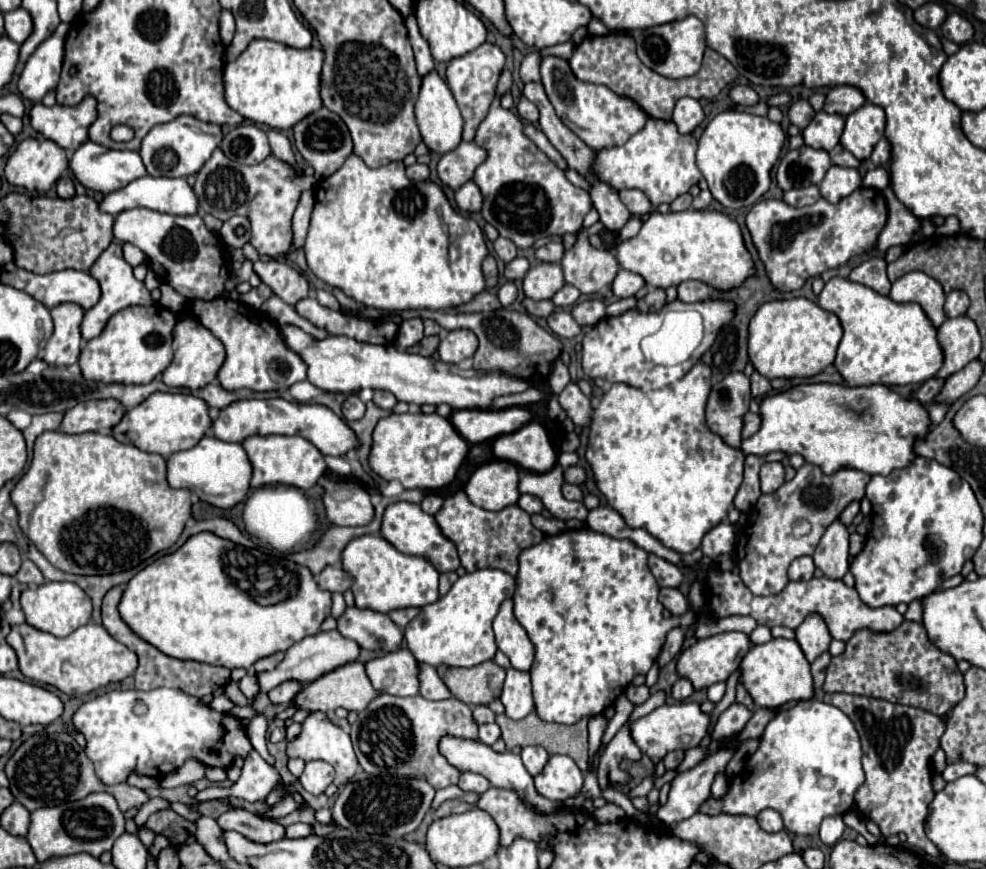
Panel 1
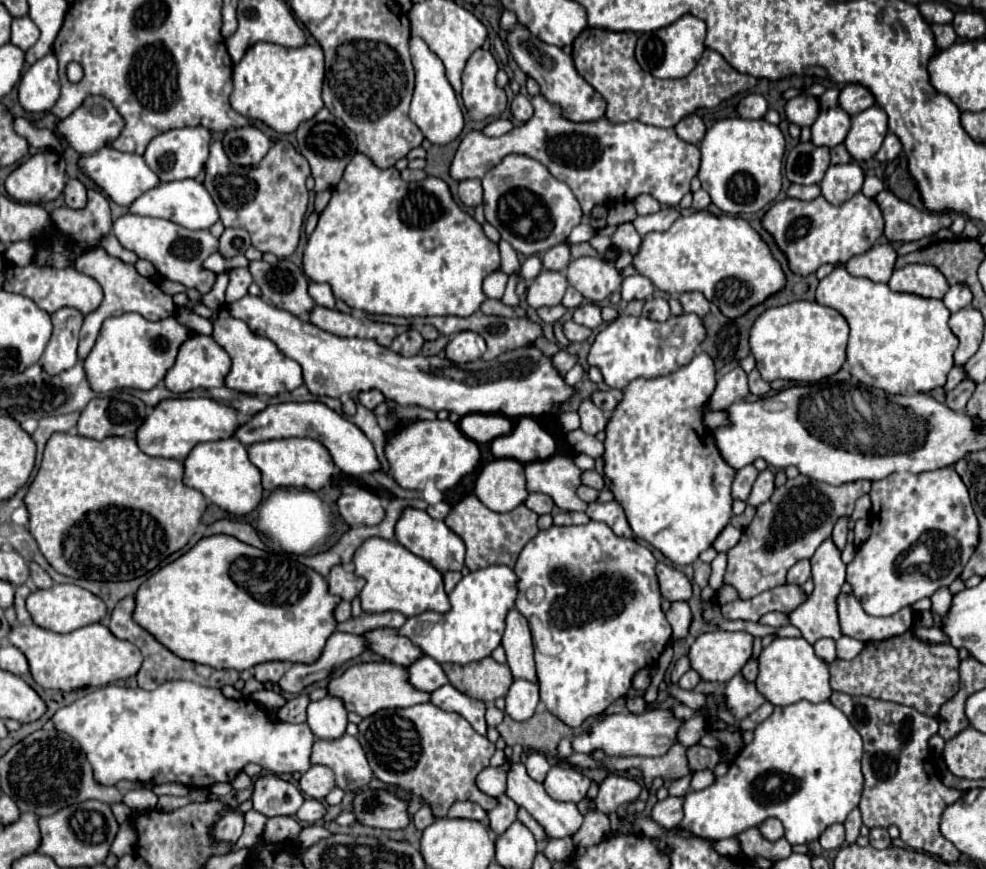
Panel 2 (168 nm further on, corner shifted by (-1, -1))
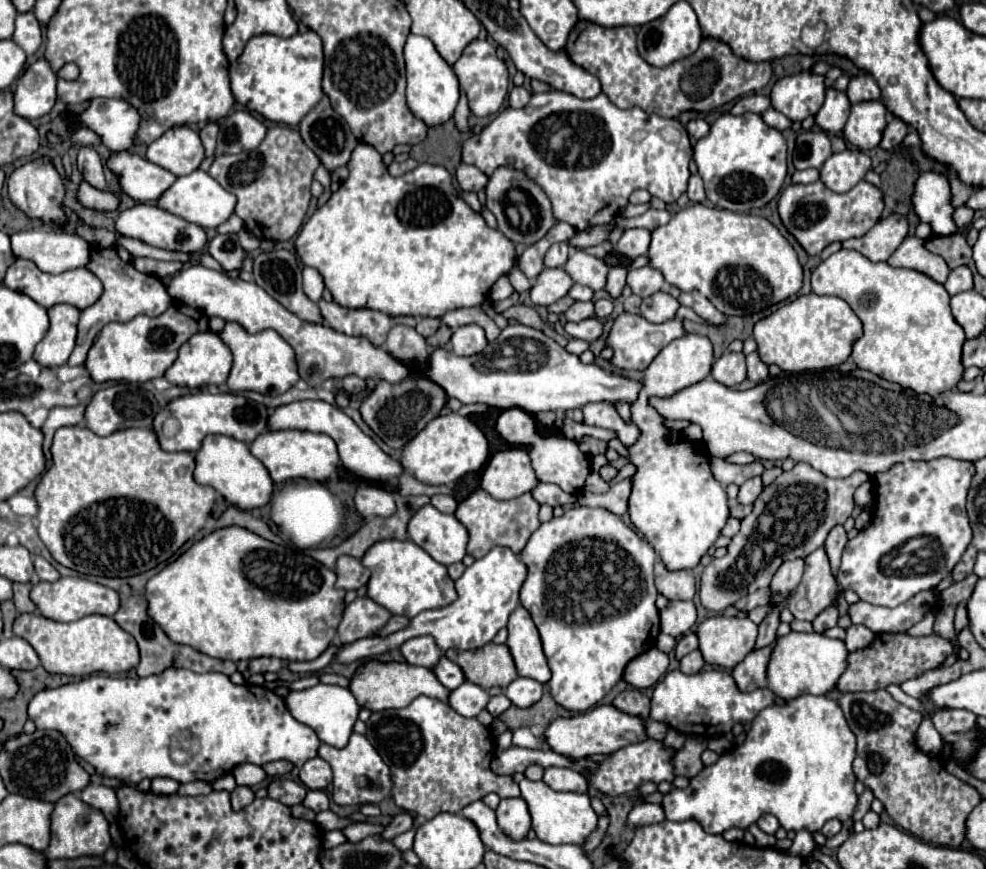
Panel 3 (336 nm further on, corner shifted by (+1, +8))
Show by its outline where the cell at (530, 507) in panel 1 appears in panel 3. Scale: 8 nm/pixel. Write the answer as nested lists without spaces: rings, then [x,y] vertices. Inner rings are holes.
[[[539,483],[533,491],[531,491],[533,499],[537,503],[547,503],[551,507],[557,507],[557,505],[573,505],[577,503],[577,497],[575,495],[569,495],[565,491],[561,491],[561,487],[553,485],[553,483]]]

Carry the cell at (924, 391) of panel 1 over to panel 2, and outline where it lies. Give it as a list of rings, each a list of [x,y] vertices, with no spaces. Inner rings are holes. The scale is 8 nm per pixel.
[[[953,366],[951,368],[951,372],[949,372],[949,376],[947,376],[947,384],[943,386],[945,388],[945,392],[951,392],[951,388],[955,388],[961,380],[965,378],[965,372],[963,372],[963,368],[957,368],[957,366]]]

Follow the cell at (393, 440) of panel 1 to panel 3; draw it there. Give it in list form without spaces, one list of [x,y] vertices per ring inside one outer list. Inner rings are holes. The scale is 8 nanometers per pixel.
[[[459,413],[439,415],[401,451],[401,465],[419,481],[429,485],[445,485],[461,479],[465,473],[479,471],[489,457],[489,441],[483,431]]]

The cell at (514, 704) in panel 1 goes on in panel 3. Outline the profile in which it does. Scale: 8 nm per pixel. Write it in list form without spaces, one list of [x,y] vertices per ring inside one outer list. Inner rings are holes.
[[[517,677],[505,691],[505,695],[511,699],[513,705],[517,707],[531,707],[533,703],[537,703],[543,695],[543,685],[537,683],[535,679],[525,679],[525,677]]]

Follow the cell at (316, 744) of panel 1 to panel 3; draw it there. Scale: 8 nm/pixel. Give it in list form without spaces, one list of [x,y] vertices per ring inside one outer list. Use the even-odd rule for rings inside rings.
[[[353,733],[349,745],[345,749],[335,749],[329,745],[319,747],[319,757],[325,759],[333,769],[333,801],[337,805],[365,805],[365,803],[381,803],[391,795],[393,781],[387,763],[373,749],[365,735]]]

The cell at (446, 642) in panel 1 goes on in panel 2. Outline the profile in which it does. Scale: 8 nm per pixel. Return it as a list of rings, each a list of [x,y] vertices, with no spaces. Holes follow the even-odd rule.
[[[489,566],[483,570],[469,572],[449,594],[451,610],[447,614],[423,612],[419,616],[407,618],[399,628],[399,634],[407,636],[423,654],[435,658],[439,664],[455,662],[469,664],[491,656],[491,652],[501,644],[501,634],[505,628],[505,616],[513,608],[517,598],[517,576],[507,566]]]

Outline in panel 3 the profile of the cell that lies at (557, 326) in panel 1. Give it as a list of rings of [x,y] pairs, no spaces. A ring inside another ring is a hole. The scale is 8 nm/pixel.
[[[597,317],[579,321],[579,323],[565,323],[565,333],[575,339],[597,341],[603,337],[603,323]]]

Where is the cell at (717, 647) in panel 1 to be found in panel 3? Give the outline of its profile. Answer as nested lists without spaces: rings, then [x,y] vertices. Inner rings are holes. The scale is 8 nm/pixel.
[[[711,617],[699,625],[697,637],[707,663],[733,669],[753,651],[757,625],[749,617]]]

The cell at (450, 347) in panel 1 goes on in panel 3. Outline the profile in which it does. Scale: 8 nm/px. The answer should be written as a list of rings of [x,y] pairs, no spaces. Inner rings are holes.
[[[465,325],[459,327],[451,341],[449,341],[449,349],[455,355],[477,355],[487,347],[487,339],[485,339],[485,331],[477,325]]]

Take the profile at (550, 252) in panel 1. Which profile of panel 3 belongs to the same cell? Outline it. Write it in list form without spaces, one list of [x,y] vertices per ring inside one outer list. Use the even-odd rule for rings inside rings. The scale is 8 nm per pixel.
[[[567,243],[551,245],[545,255],[545,267],[563,267],[567,263],[567,253],[569,253]]]

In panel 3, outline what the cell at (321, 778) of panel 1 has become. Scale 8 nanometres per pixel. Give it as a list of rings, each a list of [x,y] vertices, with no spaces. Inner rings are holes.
[[[313,757],[301,767],[299,779],[307,789],[325,789],[331,783],[331,767],[321,757]]]

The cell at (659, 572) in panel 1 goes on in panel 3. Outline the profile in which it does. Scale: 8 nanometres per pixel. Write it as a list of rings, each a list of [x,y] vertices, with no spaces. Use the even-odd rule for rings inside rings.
[[[661,561],[655,563],[655,587],[669,601],[687,601],[695,595],[695,579],[691,571],[667,571]]]

